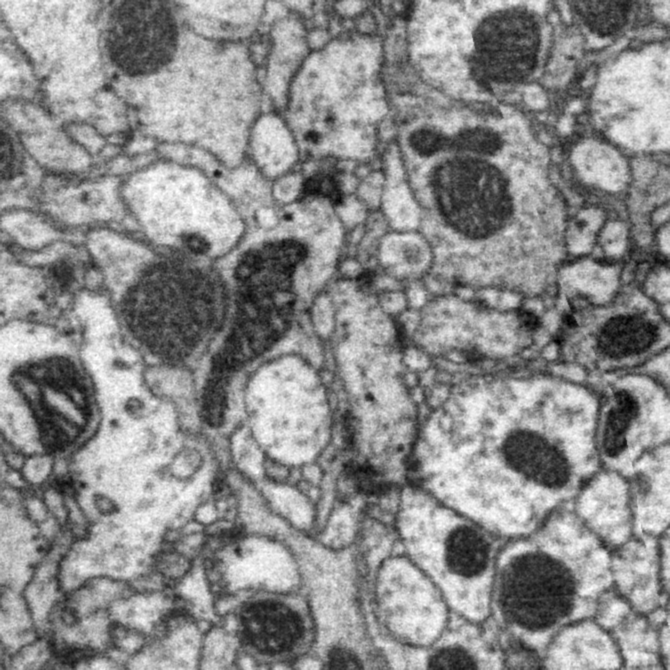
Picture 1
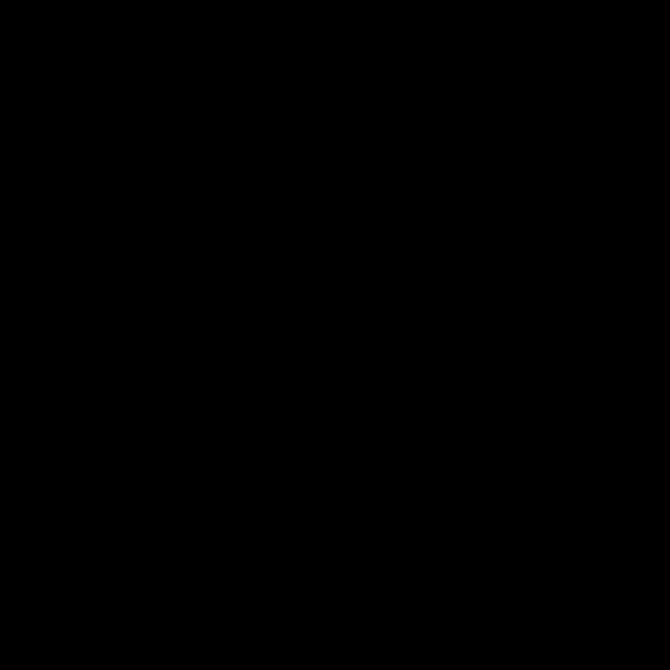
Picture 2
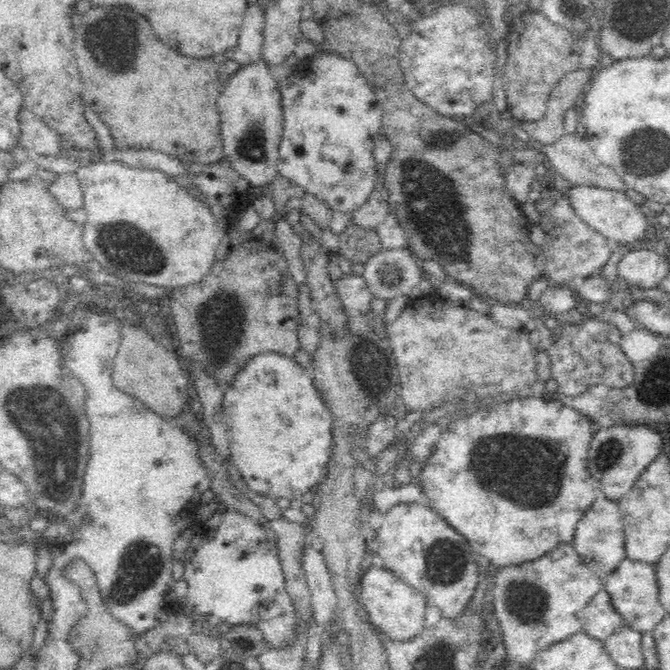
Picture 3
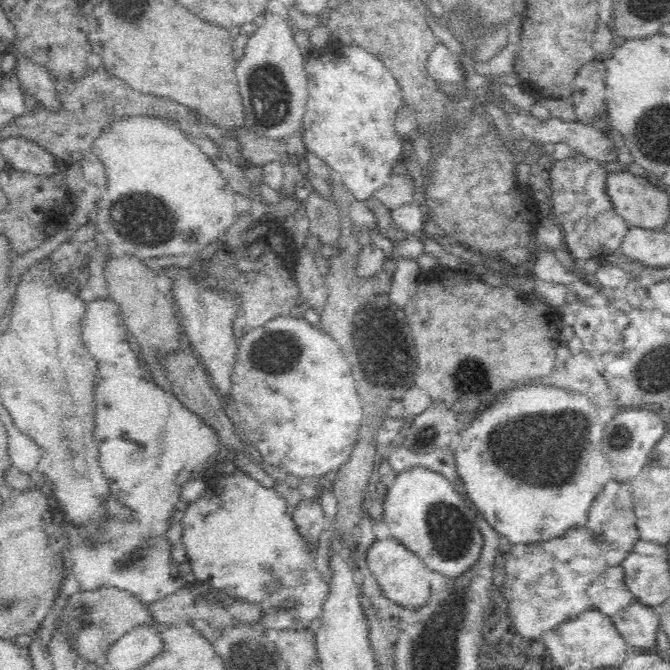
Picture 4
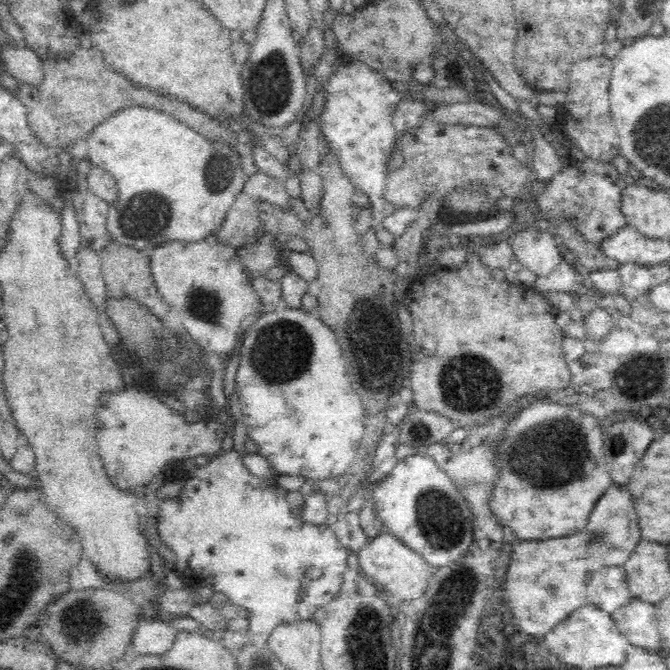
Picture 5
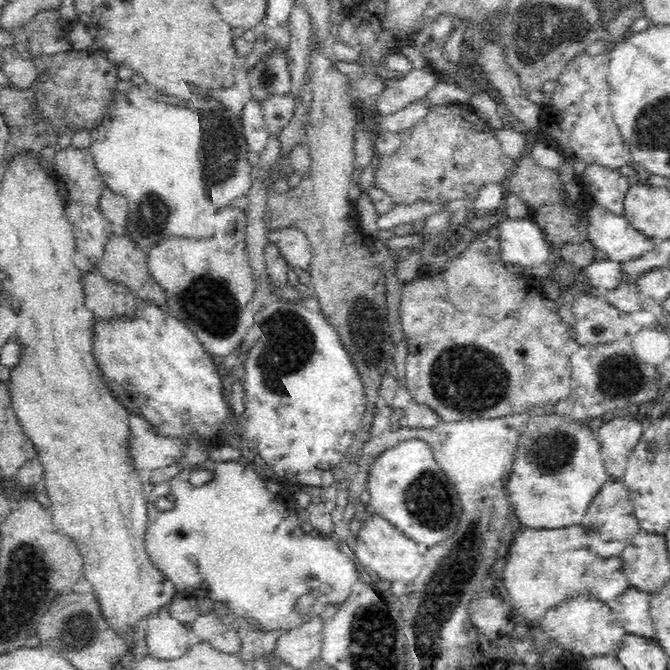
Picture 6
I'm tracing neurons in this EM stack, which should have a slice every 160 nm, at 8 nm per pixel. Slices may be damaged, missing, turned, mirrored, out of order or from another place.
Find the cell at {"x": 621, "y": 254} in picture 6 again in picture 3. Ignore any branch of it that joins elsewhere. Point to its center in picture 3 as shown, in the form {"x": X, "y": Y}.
{"x": 645, "y": 268}

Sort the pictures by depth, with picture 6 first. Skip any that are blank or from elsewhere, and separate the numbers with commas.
6, 5, 4, 3, 1

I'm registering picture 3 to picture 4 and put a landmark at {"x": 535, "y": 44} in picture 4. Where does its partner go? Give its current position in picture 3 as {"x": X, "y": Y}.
{"x": 516, "y": 66}

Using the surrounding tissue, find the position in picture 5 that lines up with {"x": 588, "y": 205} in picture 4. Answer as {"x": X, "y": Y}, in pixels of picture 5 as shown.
{"x": 588, "y": 205}

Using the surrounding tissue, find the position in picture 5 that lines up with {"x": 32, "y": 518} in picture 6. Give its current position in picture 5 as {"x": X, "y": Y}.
{"x": 28, "y": 509}

